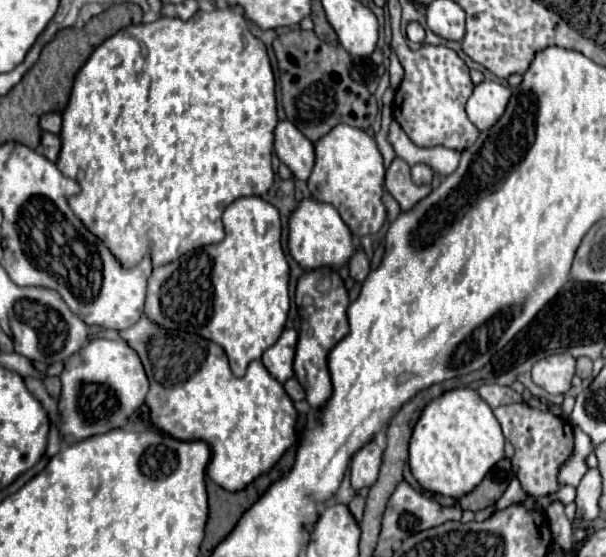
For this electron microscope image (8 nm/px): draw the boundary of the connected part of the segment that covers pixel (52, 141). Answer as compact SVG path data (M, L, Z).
M51 132L41 134L41 146L43 146L43 156L45 156L47 160L55 162L57 156L59 156L59 150L61 150L61 140L59 140L59 136L55 136L55 134L51 134Z

